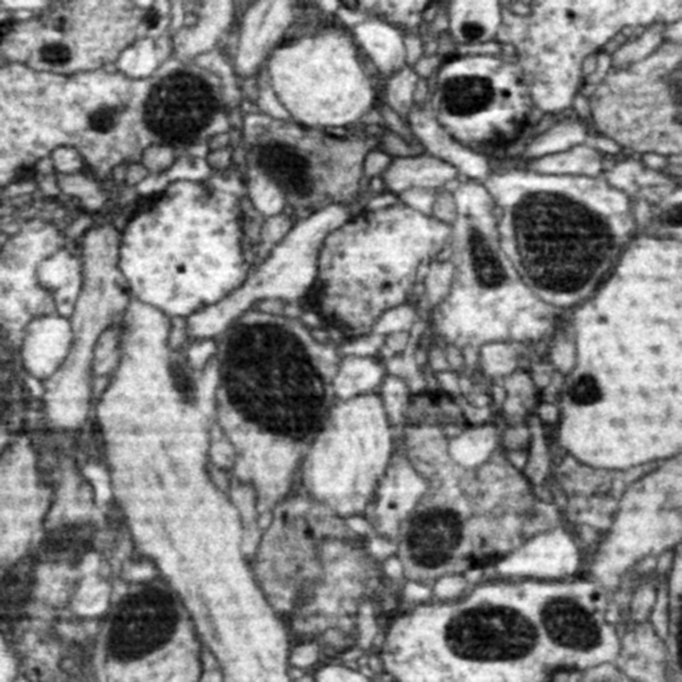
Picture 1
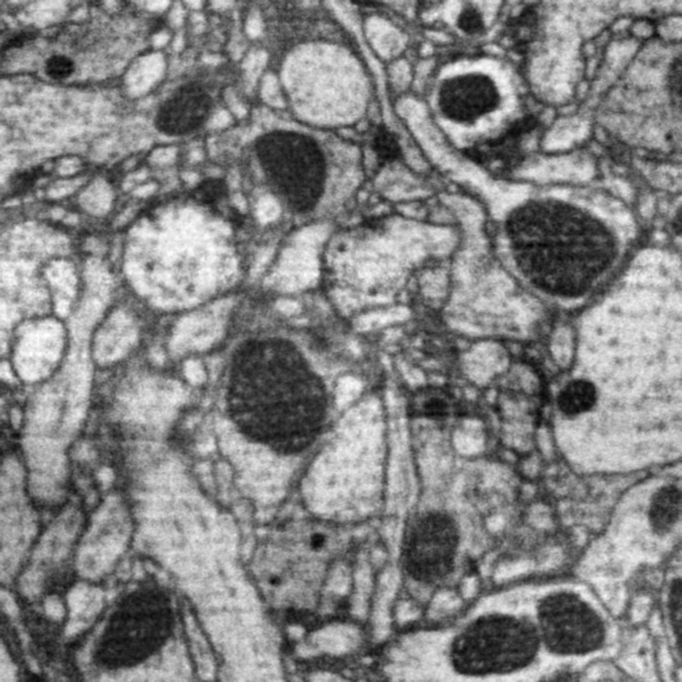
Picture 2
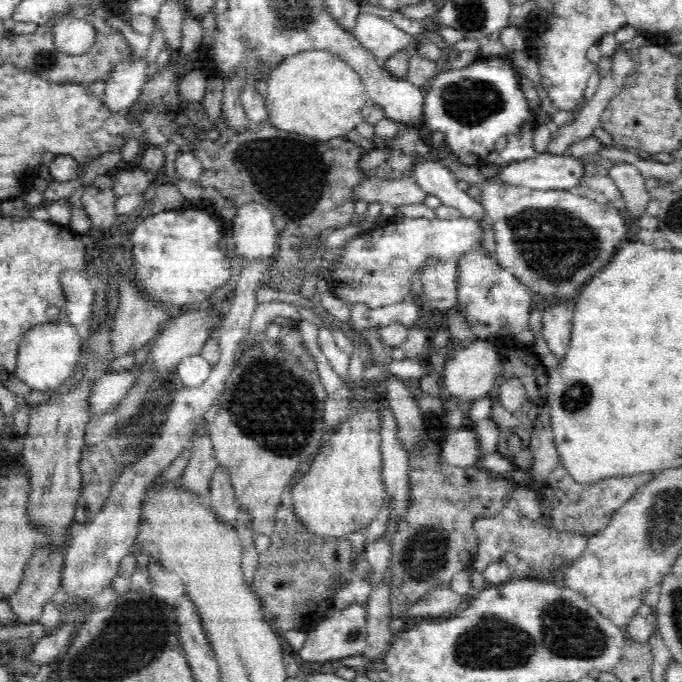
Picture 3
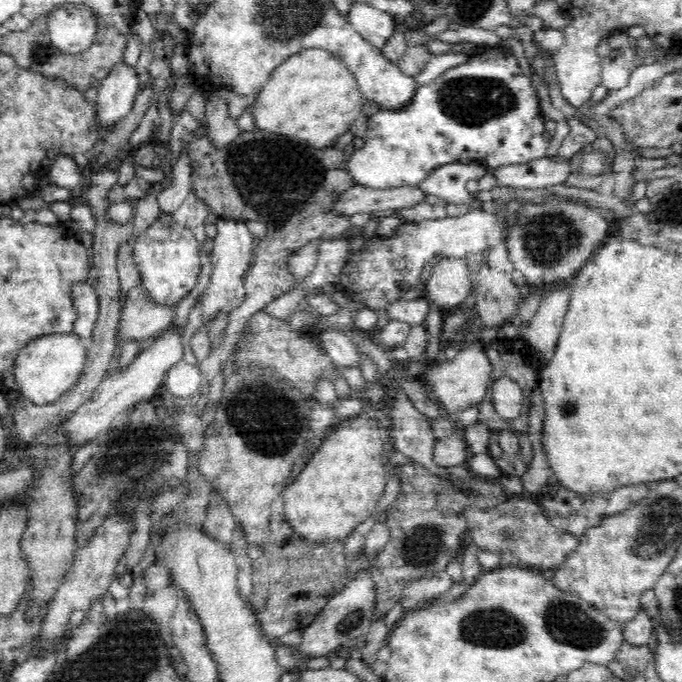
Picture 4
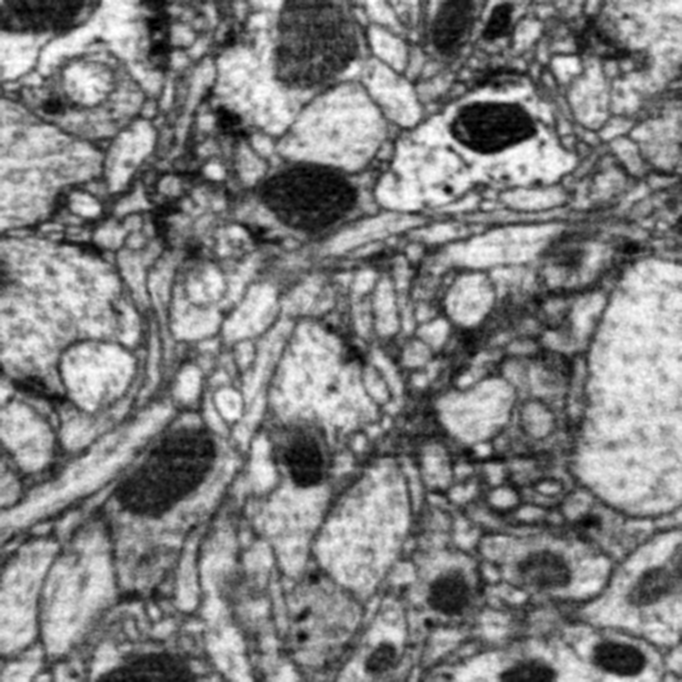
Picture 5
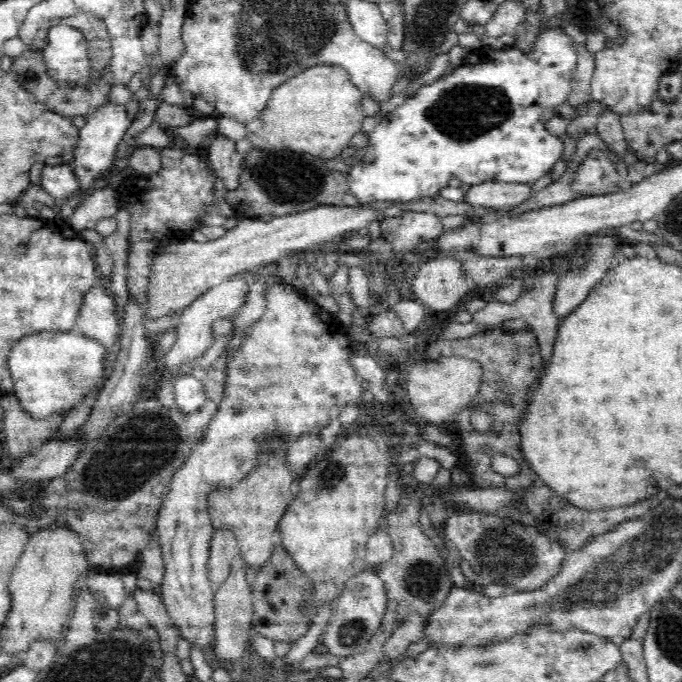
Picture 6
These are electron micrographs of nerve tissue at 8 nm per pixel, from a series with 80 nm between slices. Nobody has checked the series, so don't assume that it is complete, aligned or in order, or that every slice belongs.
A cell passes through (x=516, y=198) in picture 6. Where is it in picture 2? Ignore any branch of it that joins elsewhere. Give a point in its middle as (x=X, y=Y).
(x=580, y=165)

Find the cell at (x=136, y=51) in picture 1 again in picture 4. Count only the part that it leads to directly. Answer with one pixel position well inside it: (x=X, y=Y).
(x=116, y=94)

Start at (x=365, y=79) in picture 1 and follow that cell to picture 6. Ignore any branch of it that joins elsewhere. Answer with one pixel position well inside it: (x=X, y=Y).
(x=318, y=113)

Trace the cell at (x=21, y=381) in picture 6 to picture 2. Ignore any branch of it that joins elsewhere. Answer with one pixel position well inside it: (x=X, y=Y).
(x=38, y=344)

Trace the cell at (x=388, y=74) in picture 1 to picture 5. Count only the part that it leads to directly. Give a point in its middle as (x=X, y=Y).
(x=382, y=44)

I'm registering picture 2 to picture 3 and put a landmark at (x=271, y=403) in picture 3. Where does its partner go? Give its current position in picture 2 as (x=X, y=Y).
(x=275, y=409)

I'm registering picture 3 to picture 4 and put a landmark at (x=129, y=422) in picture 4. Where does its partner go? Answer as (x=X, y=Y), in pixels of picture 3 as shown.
(x=133, y=417)

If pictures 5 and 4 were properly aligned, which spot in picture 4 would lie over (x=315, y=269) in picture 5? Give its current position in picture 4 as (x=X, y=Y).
(x=275, y=253)

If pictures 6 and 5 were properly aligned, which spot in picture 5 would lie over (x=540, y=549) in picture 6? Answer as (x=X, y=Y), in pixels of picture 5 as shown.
(x=580, y=565)

